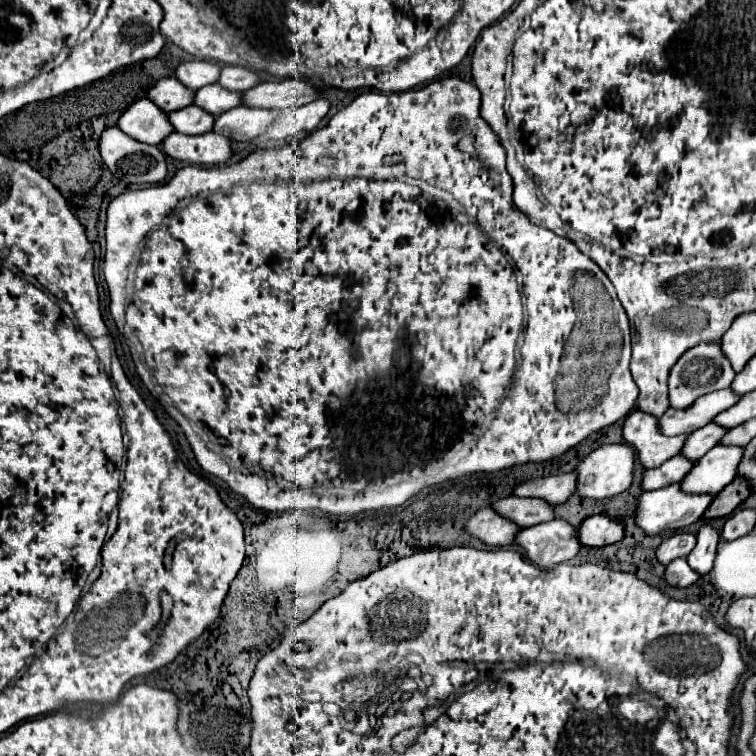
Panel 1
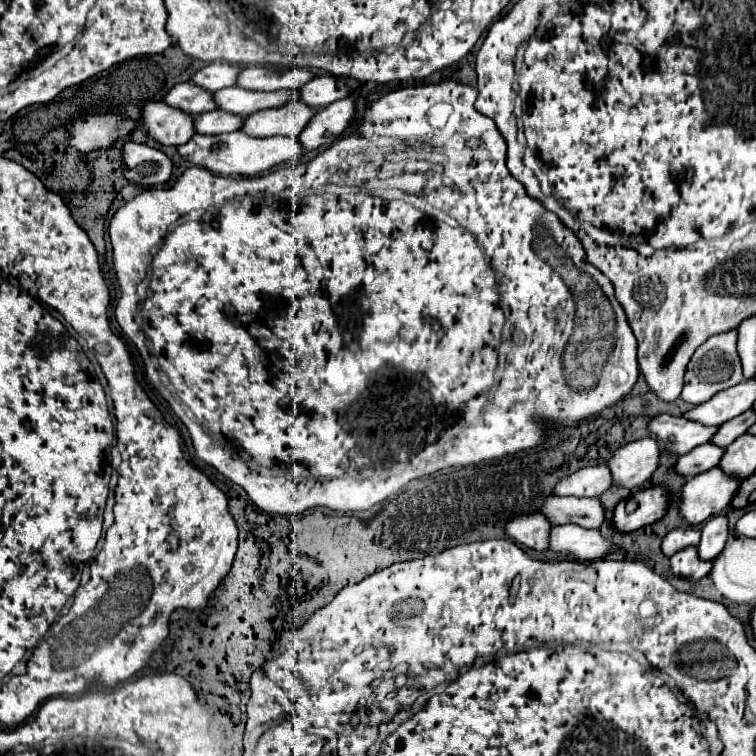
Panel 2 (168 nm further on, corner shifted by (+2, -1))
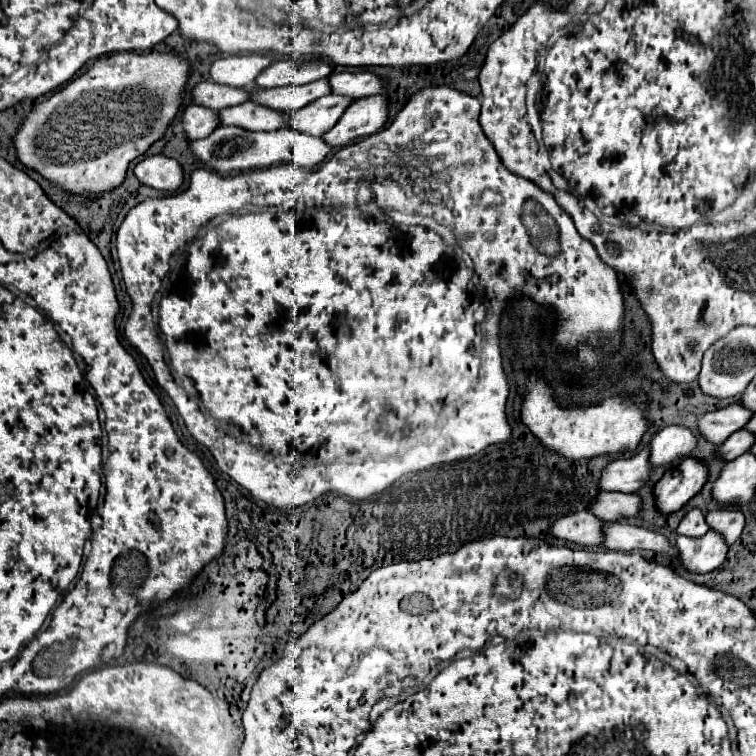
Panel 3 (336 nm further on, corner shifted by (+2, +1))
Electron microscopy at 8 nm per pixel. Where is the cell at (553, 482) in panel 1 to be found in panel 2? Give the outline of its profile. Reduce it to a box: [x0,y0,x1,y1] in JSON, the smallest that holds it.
[558,464,614,496]

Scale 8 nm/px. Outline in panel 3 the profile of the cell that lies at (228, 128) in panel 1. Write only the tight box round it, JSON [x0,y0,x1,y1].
[288,94,352,136]

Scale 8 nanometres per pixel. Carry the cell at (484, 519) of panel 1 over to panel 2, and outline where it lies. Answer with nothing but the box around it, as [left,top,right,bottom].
[506,514,554,550]

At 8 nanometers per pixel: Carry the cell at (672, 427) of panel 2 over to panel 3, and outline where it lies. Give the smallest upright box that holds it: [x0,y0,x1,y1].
[696,402,752,444]

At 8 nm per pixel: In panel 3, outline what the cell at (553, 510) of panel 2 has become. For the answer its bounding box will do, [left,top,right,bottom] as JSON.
[588,492,640,522]

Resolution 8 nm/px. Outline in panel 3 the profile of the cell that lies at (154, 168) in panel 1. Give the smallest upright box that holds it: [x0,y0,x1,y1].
[134,154,182,192]

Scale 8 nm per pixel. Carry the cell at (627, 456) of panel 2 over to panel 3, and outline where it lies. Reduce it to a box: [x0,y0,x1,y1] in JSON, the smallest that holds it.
[650,426,696,468]

